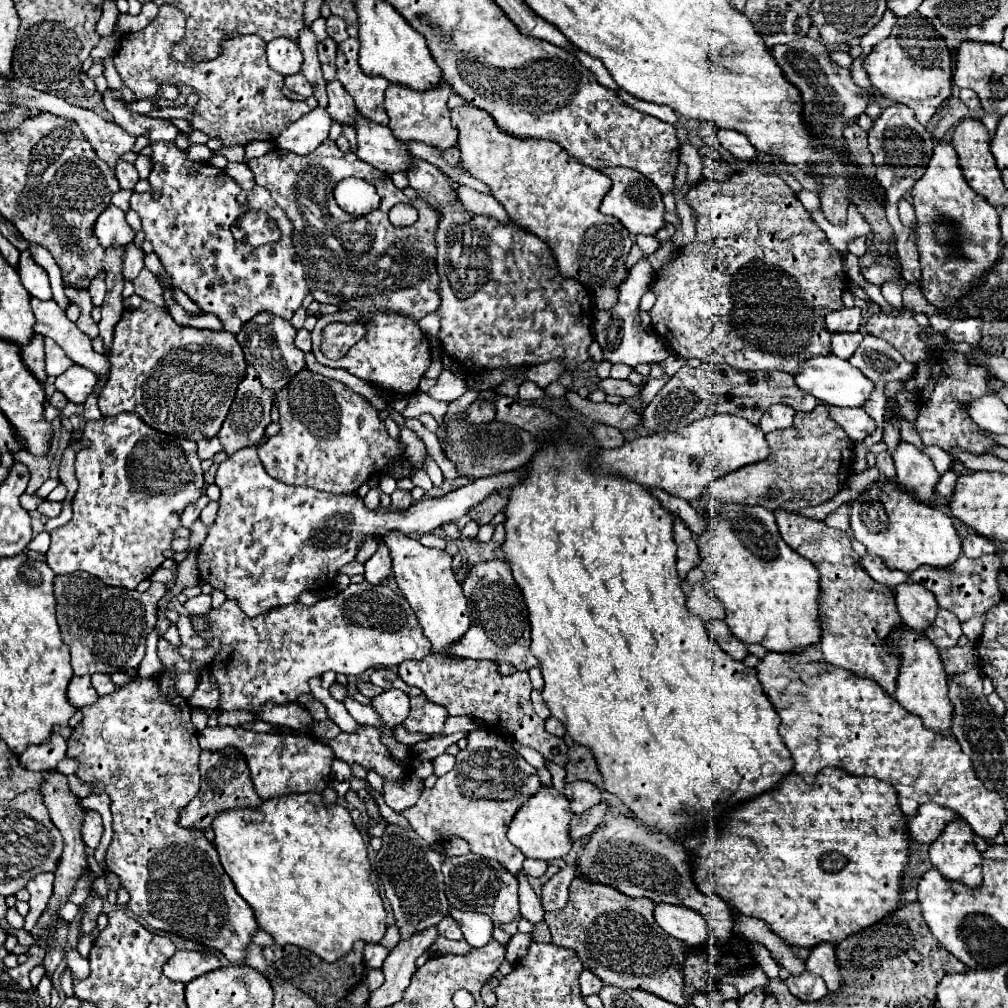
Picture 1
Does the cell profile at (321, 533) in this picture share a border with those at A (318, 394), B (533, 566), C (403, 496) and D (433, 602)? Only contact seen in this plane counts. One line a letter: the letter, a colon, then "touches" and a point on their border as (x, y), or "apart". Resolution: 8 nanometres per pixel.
A: touches (297, 485)
B: touches (522, 479)
C: touches (405, 509)
D: touches (398, 532)

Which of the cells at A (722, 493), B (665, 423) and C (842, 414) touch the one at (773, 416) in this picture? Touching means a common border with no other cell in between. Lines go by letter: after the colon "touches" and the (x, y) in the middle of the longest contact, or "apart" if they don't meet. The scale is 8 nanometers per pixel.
A: touches (784, 427)
B: touches (767, 410)
C: apart

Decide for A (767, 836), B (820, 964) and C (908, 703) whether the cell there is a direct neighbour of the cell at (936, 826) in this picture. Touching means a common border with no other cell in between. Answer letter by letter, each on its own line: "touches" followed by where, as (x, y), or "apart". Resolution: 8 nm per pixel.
A: touches (907, 829)
B: apart
C: apart

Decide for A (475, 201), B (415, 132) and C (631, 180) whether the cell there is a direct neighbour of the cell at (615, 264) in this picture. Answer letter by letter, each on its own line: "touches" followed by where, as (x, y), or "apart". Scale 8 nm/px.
A: touches (501, 205)
B: touches (454, 126)
C: touches (609, 214)

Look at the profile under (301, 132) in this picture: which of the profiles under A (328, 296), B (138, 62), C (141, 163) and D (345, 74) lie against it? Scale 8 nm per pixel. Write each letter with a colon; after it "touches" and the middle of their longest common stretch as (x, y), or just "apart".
A: touches (298, 153)
B: touches (292, 123)
C: apart
D: apart

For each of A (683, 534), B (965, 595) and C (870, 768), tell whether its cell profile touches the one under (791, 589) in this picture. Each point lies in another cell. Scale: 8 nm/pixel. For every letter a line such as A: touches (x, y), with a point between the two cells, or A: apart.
A: touches (699, 550)
B: apart
C: touches (792, 652)

